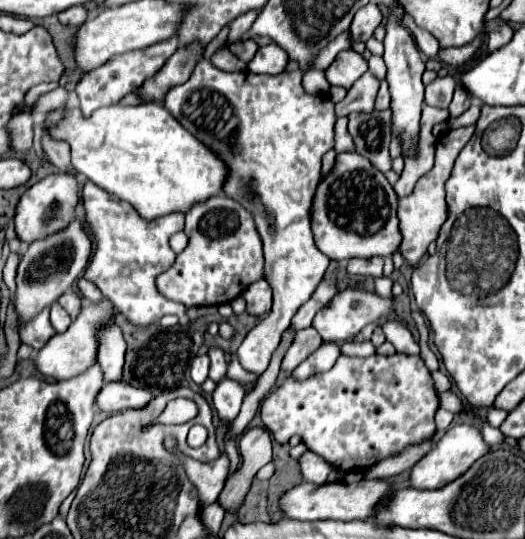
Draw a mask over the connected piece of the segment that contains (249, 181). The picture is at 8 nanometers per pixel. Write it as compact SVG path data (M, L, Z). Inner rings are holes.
M200 60L188 82L170 88L164 104L186 130L190 130L198 140L216 150L228 162L230 176L224 184L224 194L240 202L254 216L262 236L266 258L264 278L274 292L274 306L272 314L260 320L236 350L244 370L262 374L280 344L282 332L290 326L296 310L310 298L310 294L314 294L330 262L328 256L316 248L310 230L310 214L312 198L320 182L322 156L334 148L334 124L338 120L334 102L328 96L306 94L302 88L302 70L284 72L278 76L258 76L252 72L224 72L214 68L208 60Z

